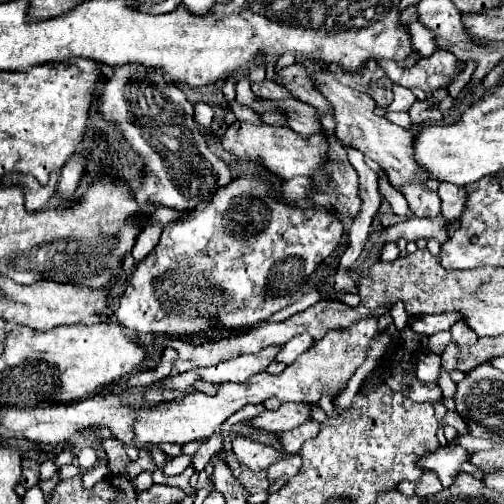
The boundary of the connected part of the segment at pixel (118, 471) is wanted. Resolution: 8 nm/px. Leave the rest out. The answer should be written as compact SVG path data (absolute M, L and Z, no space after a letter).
M115 438L100 440L107 457L108 466L113 475L125 476L126 464L130 461L126 455L123 443Z

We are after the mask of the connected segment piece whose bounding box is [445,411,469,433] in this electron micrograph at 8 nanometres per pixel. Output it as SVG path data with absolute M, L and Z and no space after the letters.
M449 411L445 415L445 425L453 425L459 433L469 433L469 427L465 427L465 423L461 421L461 415L457 411Z

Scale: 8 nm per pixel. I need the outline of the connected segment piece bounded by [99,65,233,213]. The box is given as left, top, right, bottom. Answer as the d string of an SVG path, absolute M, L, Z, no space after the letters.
M103 65L101 71L107 83L99 97L99 111L107 121L119 125L123 137L141 155L145 165L145 183L139 189L137 201L141 205L163 205L179 213L195 209L201 201L209 203L213 193L225 187L233 175L207 147L201 129L193 121L193 105L185 99L183 91L175 83L165 81L161 73L141 65Z

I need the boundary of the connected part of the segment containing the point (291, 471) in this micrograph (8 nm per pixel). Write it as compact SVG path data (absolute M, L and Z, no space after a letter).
M291 455L291 457L285 457L277 463L273 463L267 471L267 479L269 483L275 483L277 479L293 479L301 469L301 457L299 455Z

